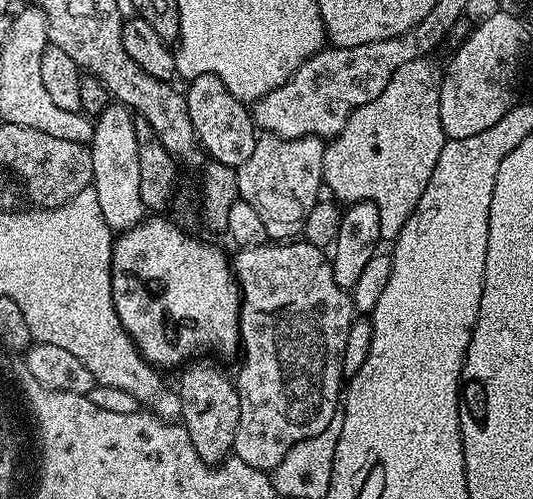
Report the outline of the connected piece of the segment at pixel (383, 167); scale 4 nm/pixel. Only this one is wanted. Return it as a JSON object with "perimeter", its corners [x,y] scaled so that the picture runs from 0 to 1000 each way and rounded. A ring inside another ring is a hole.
{"perimeter":[[[814,160],[814,208],[807,208],[807,216],[799,216],[799,208],[784,208],[784,216],[709,216],[720,184],[732,184],[732,174],[724,172],[698,204],[664,216],[645,261],[604,303],[604,337],[619,337],[627,313],[642,313],[649,297],[664,297],[664,329],[642,345],[642,361],[627,361],[615,377],[630,401],[653,413],[675,403],[698,405],[709,419],[719,483],[741,483],[758,445],[779,425],[837,291],[841,277],[826,240],[827,178],[829,160]]]}

